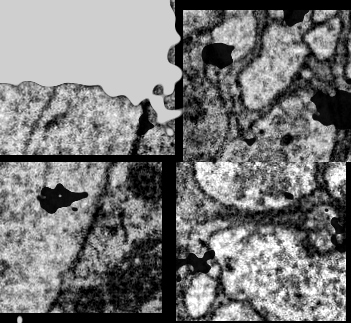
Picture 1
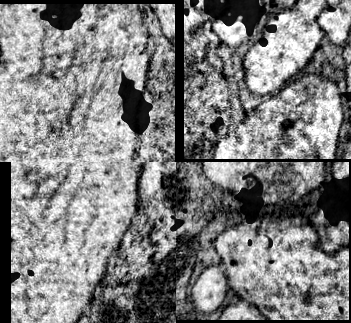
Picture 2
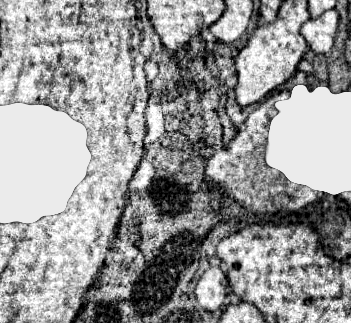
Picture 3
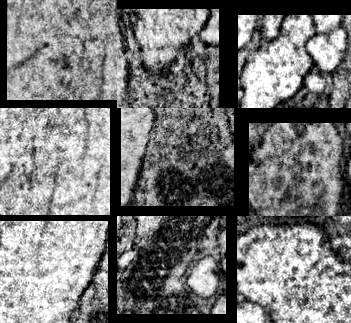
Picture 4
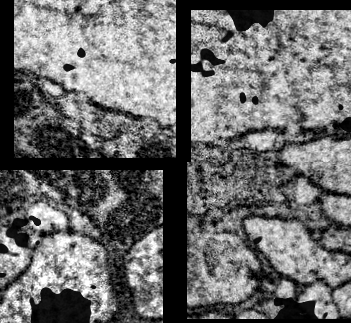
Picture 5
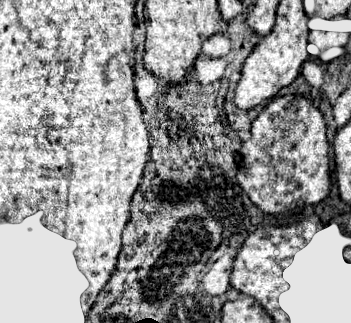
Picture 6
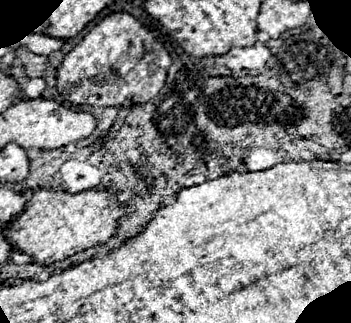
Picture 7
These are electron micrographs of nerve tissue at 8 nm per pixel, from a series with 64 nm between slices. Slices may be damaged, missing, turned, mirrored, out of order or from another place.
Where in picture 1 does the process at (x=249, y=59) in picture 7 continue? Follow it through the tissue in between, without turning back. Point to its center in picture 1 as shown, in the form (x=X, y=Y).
(x=201, y=295)

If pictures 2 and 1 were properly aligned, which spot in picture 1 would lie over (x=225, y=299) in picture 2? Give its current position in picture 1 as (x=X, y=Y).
(x=220, y=300)

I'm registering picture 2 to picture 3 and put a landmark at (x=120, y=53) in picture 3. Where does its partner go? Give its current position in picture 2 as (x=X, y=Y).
(x=120, y=49)

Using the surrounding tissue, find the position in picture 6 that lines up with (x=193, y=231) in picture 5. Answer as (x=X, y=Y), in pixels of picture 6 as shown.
(x=248, y=163)

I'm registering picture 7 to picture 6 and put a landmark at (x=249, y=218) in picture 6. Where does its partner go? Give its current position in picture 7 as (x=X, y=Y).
(x=185, y=71)

